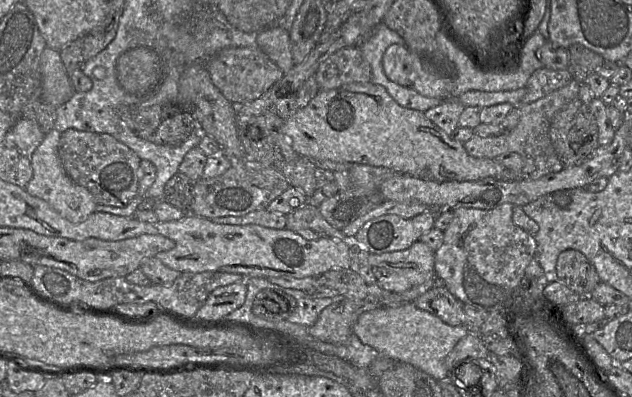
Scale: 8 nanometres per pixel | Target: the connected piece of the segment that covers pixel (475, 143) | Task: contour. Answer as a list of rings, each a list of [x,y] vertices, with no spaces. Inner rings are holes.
[[[571,80],[568,85],[535,102],[524,106],[514,106],[514,108],[518,108],[519,121],[512,131],[494,137],[473,135],[463,144],[465,151],[469,156],[477,159],[495,159],[499,155],[509,153],[519,154],[523,160],[521,180],[536,180],[547,174],[559,172],[563,167],[551,145],[548,135],[549,125],[552,117],[559,109],[577,99],[580,84],[582,83]]]

